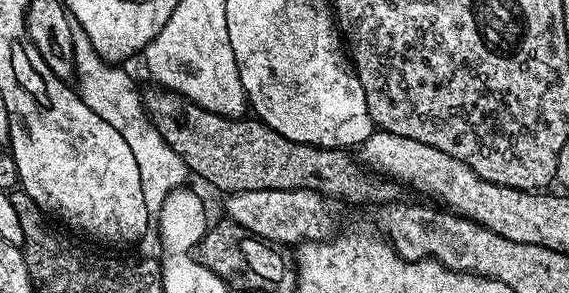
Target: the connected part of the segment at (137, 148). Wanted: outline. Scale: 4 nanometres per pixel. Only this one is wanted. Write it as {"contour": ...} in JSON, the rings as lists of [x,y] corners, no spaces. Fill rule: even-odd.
{"contour":[[[74,24],[71,35],[73,44],[73,77],[75,78],[75,88],[77,93],[99,115],[99,119],[104,119],[131,147],[135,155],[135,163],[139,163],[139,183],[143,183],[143,203],[147,203],[147,211],[151,215],[156,215],[163,207],[163,199],[171,195],[171,191],[182,188],[186,184],[185,180],[190,180],[191,174],[183,159],[167,147],[163,135],[155,127],[153,121],[149,120],[149,113],[145,110],[145,103],[142,94],[138,93],[137,85],[133,82],[131,74],[117,63],[104,61],[91,47],[91,39],[87,39],[87,31],[83,27]]]}

